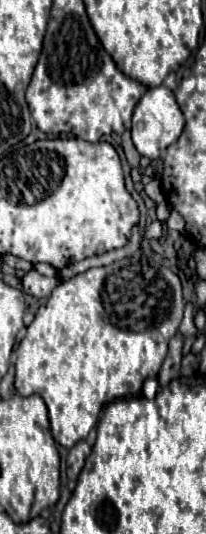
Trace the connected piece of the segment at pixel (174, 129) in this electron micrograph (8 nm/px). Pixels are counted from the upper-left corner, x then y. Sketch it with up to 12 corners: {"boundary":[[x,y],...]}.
{"boundary":[[148,88],[132,114],[140,156],[160,158],[184,116],[174,92]]}

